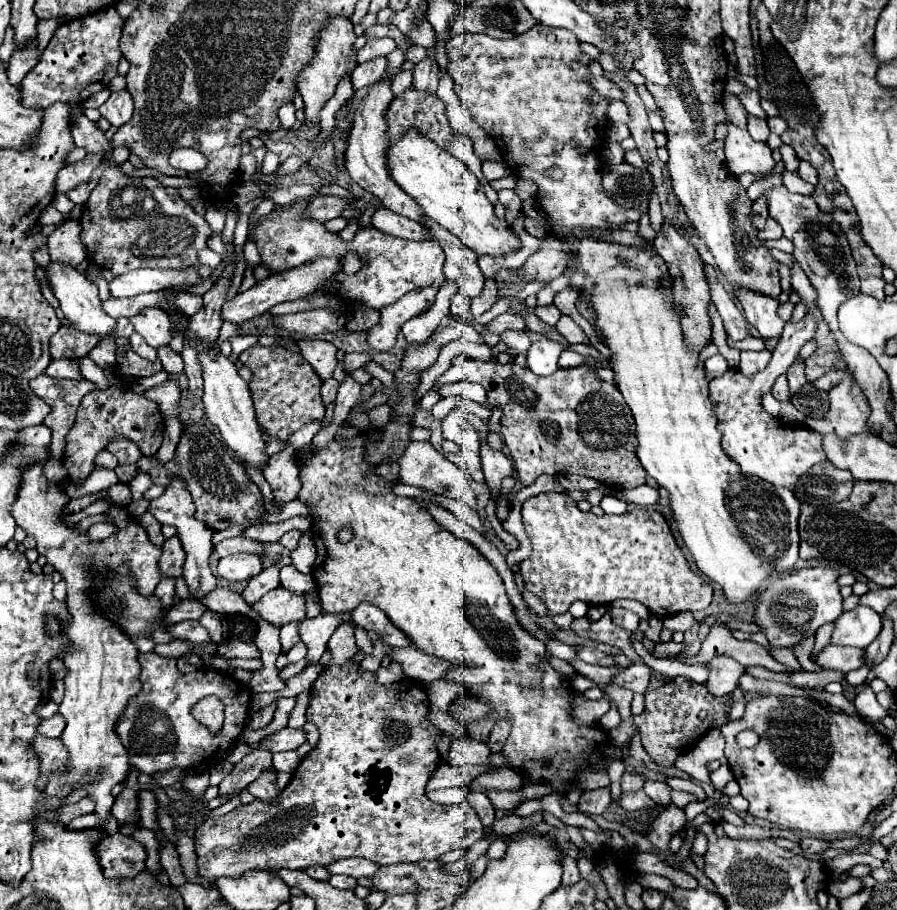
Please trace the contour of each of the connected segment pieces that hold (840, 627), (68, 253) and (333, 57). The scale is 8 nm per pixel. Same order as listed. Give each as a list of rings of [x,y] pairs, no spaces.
[[[857,606],[851,612],[843,612],[837,618],[831,644],[865,650],[879,636],[879,632],[881,616],[867,606]]]
[[[70,219],[57,226],[47,238],[51,262],[77,266],[85,260],[85,246],[81,246],[79,220]]]
[[[333,18],[329,26],[319,34],[319,44],[317,44],[317,54],[313,62],[301,72],[301,82],[299,82],[299,92],[305,102],[305,122],[319,124],[319,112],[325,106],[325,102],[335,94],[335,88],[341,78],[351,76],[351,72],[357,68],[357,50],[355,50],[355,32],[353,24],[345,18]]]

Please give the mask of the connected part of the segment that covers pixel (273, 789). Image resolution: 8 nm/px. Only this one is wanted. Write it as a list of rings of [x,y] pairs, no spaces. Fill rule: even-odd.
[[[275,768],[263,770],[261,776],[247,786],[247,790],[259,800],[273,800],[275,794],[279,794],[279,788],[277,788],[275,780],[277,780],[277,770]]]

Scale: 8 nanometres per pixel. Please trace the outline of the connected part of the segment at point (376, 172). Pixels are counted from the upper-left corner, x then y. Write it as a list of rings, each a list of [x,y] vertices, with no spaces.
[[[397,48],[397,50],[393,50],[393,52],[387,56],[387,58],[389,58],[389,68],[387,68],[387,72],[385,72],[385,78],[369,90],[369,94],[365,96],[365,100],[361,102],[361,106],[355,110],[355,124],[353,124],[353,130],[351,130],[351,134],[349,134],[349,146],[347,146],[347,152],[345,152],[345,166],[347,166],[349,174],[351,174],[351,178],[353,178],[361,188],[369,190],[375,198],[379,198],[385,208],[395,210],[397,214],[407,216],[407,218],[419,222],[419,224],[427,230],[427,234],[431,236],[431,228],[425,224],[425,214],[423,214],[421,206],[419,206],[409,194],[405,194],[405,192],[389,178],[389,172],[385,170],[385,158],[383,158],[383,156],[385,156],[385,150],[387,150],[387,144],[389,144],[389,134],[387,134],[387,130],[389,130],[387,110],[389,110],[391,100],[393,100],[393,94],[391,94],[391,90],[389,90],[389,78],[391,78],[393,74],[397,74],[397,68],[399,68],[401,62],[405,60],[403,54],[405,54],[405,52]]]

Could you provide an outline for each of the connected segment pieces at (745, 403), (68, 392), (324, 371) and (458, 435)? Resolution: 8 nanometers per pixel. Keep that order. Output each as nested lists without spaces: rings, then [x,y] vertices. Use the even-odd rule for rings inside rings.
[[[809,314],[793,324],[787,322],[785,330],[779,338],[777,348],[773,350],[773,358],[763,372],[746,377],[739,370],[727,370],[723,376],[711,380],[709,398],[713,402],[713,412],[719,420],[719,430],[723,432],[721,444],[723,450],[741,466],[745,474],[759,476],[761,480],[795,490],[795,484],[801,474],[805,474],[813,464],[827,460],[821,450],[821,434],[811,430],[805,424],[783,424],[777,422],[771,414],[767,414],[761,404],[761,394],[771,390],[775,380],[787,372],[787,368],[795,362],[801,346],[809,342],[813,336],[813,318]]]
[[[47,374],[33,378],[29,384],[33,392],[51,406],[51,412],[47,414],[43,424],[53,426],[53,442],[49,446],[51,458],[61,458],[65,448],[65,436],[73,426],[77,406],[85,396],[85,392],[91,392],[97,386],[86,379],[51,378]]]
[[[299,338],[297,344],[301,348],[301,354],[311,362],[313,370],[323,380],[329,380],[333,376],[333,370],[337,368],[337,348],[331,342],[319,338]]]
[[[453,408],[443,418],[443,438],[461,446],[461,452],[479,452],[479,436],[471,422],[463,422],[463,408]]]

